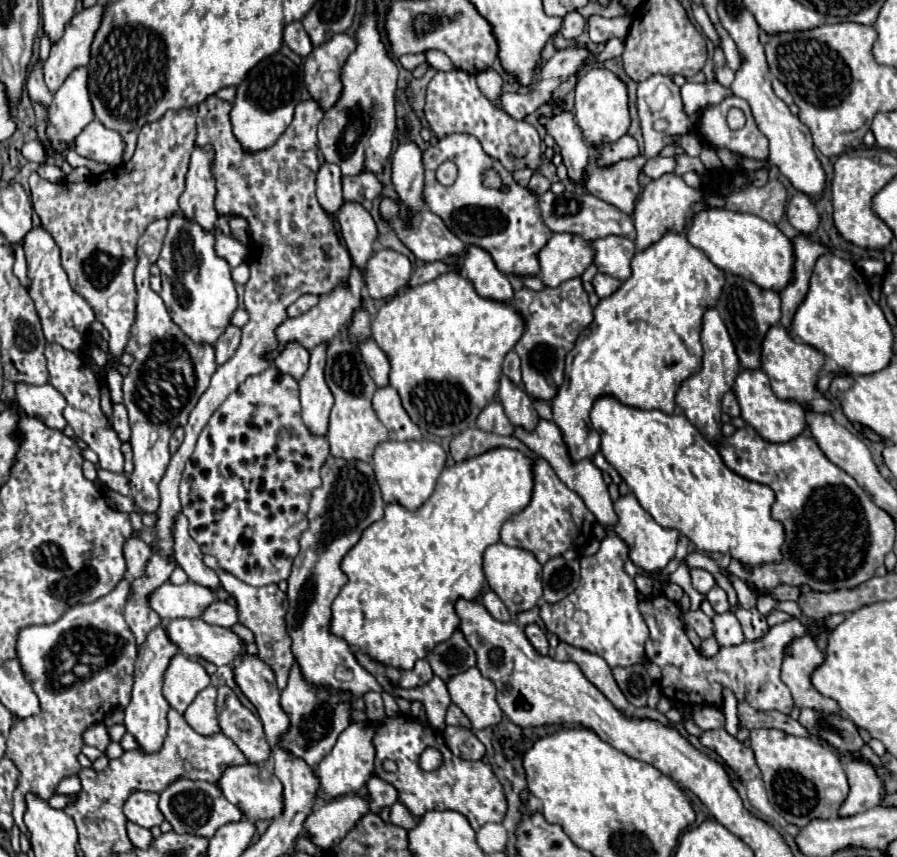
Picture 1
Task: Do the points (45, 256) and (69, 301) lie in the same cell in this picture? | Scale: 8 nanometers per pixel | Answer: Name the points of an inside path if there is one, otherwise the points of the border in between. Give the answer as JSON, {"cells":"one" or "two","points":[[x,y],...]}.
{"cells":"one","points":[[69,297]]}

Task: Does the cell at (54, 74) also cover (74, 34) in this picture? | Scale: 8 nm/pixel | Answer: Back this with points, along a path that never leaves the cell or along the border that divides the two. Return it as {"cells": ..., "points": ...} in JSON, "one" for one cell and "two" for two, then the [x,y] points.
{"cells":"one","points":[[54,63]]}

